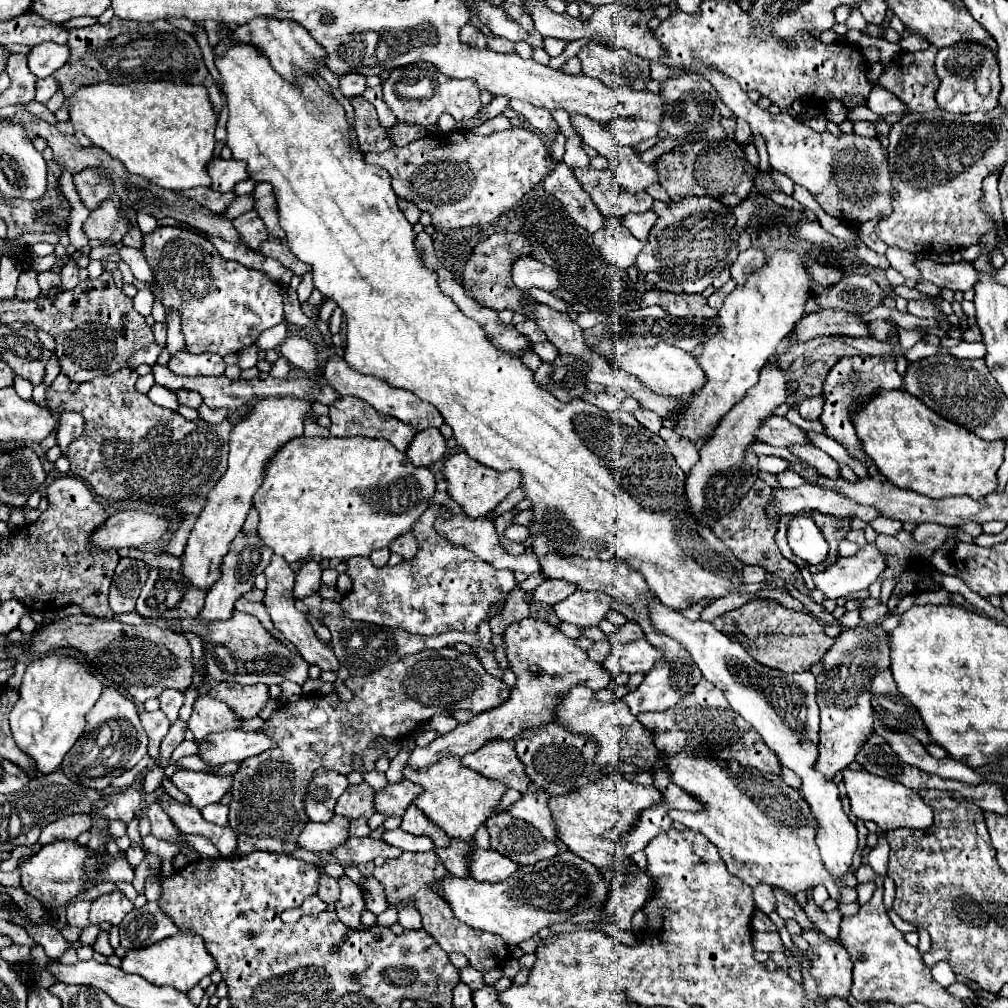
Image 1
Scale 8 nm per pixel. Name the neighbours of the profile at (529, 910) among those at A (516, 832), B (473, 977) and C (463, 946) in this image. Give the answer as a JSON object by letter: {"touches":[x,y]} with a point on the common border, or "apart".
{"A":{"touches":[540,859]},"B":"apart","C":{"touches":[464,921]}}

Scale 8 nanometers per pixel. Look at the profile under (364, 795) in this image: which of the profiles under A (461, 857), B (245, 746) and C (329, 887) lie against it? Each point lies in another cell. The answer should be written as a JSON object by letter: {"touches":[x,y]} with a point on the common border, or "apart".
{"A":"apart","B":"apart","C":"apart"}

